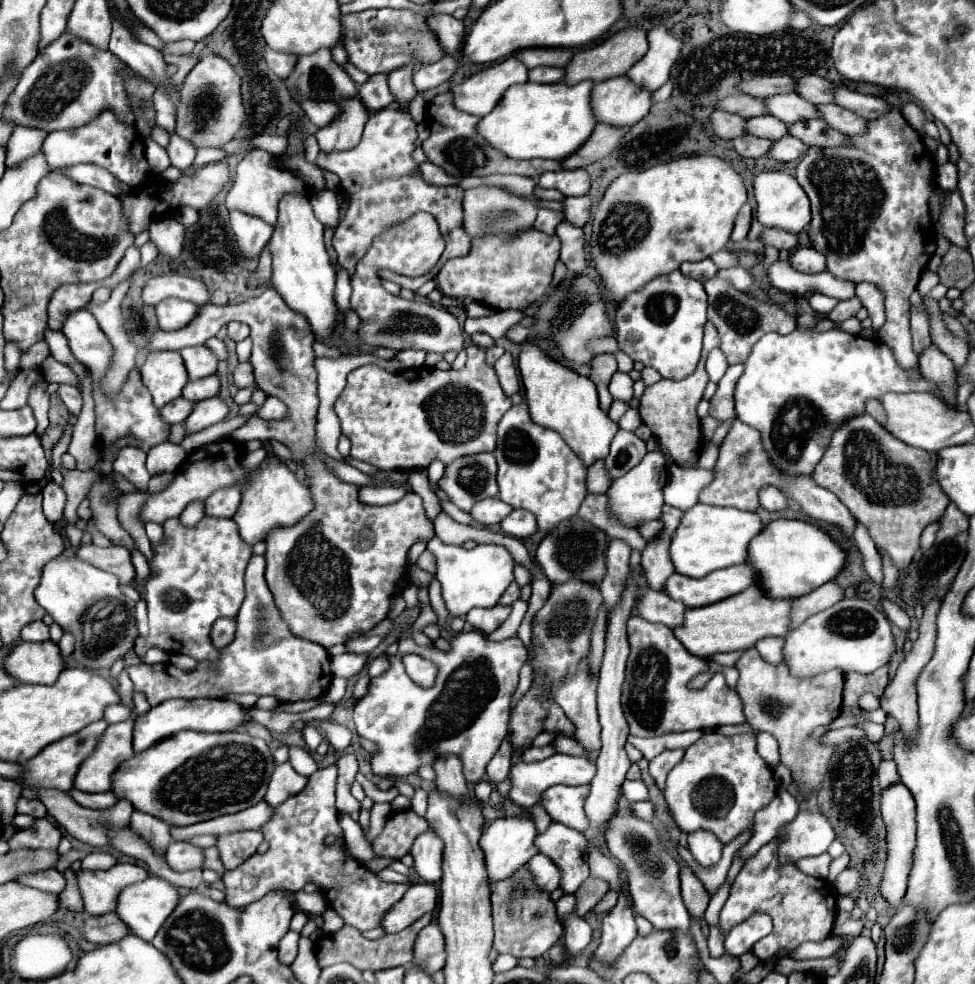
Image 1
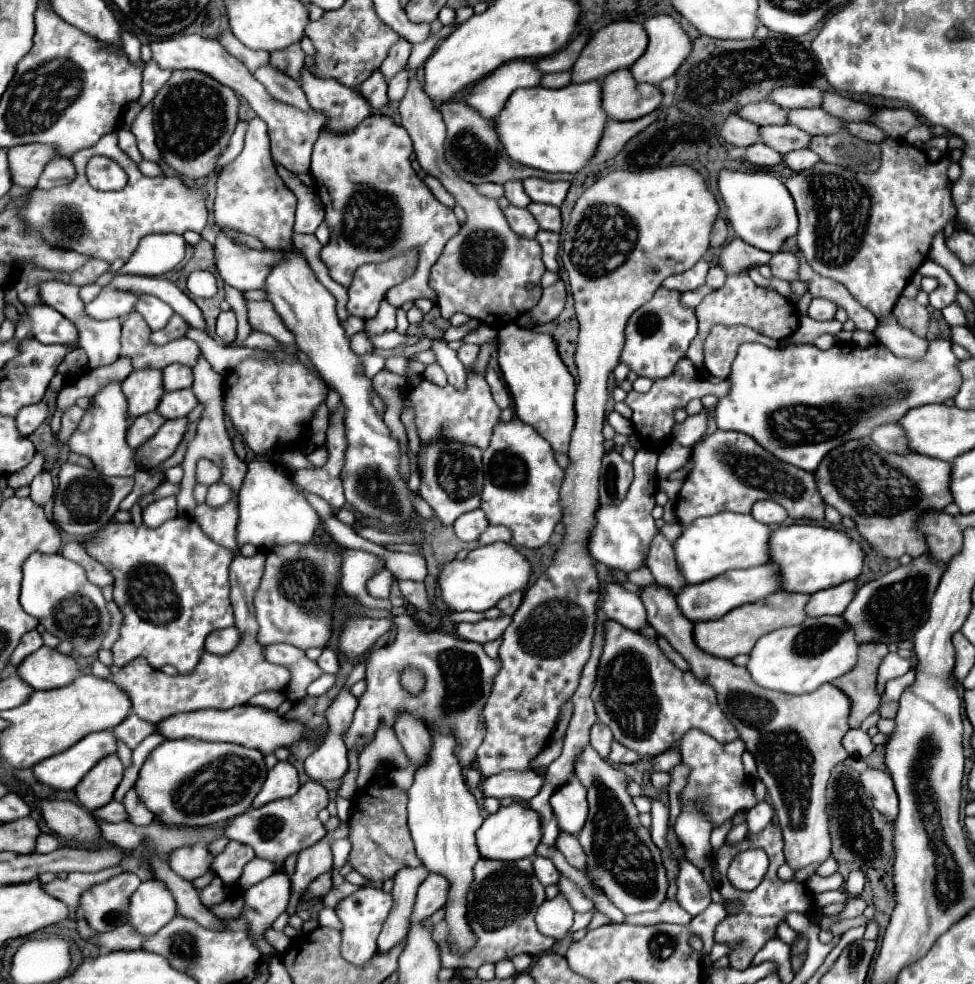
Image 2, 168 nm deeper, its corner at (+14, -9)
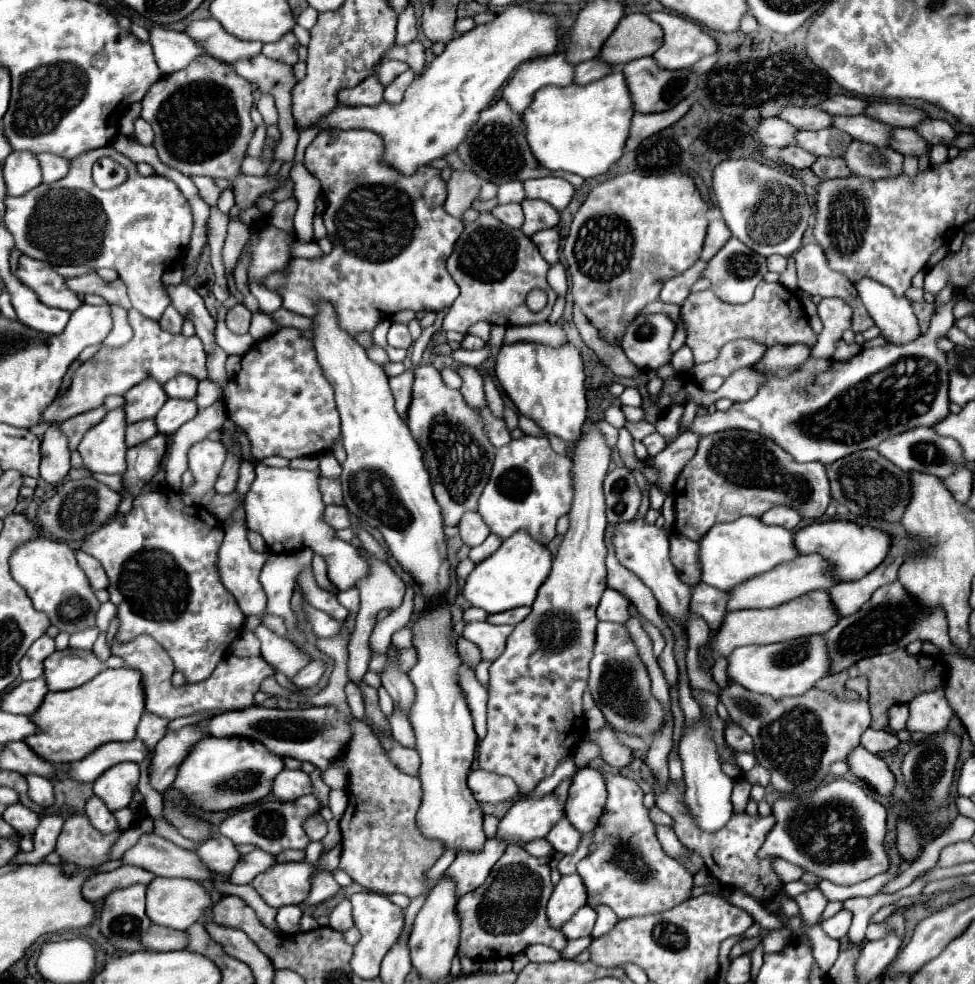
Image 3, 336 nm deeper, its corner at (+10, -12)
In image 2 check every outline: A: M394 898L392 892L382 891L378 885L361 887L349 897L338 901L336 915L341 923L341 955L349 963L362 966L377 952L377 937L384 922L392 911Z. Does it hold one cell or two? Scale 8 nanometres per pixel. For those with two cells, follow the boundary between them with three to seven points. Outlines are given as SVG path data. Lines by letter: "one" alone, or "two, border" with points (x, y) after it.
A: one

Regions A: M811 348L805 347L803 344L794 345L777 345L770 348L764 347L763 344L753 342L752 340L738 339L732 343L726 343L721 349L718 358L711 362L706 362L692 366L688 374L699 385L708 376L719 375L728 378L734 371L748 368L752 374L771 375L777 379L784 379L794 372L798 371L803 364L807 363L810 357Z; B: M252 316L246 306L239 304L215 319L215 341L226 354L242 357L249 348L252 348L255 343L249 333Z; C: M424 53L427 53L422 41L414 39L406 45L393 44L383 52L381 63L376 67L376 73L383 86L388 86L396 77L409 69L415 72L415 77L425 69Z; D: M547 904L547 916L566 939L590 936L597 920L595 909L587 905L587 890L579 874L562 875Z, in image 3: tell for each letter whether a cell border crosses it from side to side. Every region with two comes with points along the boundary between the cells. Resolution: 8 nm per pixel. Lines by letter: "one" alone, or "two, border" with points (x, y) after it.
A: two, border (767, 348), (754, 363), (747, 367)
B: two, border (224, 315), (224, 321), (232, 331), (239, 334), (248, 333)
C: two, border (381, 63), (385, 59), (395, 58), (403, 60), (409, 68)
D: two, border (586, 905), (583, 905), (561, 928)

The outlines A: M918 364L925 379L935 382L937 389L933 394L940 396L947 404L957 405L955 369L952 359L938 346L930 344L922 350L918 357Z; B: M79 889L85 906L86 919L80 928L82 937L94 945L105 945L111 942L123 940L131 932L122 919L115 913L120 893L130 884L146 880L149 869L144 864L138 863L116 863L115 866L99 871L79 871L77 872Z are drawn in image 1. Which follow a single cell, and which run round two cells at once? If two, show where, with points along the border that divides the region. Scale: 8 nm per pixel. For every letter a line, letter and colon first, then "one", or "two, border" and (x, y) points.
A: one
B: two, border (114, 912), (100, 915), (86, 916)

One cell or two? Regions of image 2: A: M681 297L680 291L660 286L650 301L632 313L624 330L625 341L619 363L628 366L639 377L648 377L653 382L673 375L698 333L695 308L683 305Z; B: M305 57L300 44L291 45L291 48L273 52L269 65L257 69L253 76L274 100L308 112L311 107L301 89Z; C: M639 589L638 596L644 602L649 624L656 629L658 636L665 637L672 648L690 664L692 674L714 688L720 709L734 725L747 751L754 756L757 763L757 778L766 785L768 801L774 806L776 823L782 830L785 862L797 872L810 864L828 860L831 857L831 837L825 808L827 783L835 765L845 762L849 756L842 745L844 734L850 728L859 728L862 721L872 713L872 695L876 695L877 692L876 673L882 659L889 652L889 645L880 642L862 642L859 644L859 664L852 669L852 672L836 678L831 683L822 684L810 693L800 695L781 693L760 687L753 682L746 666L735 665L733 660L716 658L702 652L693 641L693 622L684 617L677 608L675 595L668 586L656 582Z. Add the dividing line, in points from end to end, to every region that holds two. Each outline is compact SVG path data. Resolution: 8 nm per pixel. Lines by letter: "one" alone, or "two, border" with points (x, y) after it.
A: one
B: two, border (269, 65), (287, 74), (300, 84)
C: two, border (830, 683), (836, 686), (848, 699), (846, 721), (850, 727)

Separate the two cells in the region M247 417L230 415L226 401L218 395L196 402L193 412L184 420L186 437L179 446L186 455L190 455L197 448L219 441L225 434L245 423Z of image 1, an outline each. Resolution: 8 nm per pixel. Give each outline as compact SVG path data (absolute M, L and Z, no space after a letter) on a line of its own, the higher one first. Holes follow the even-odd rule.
M218 395L196 402L194 403L193 412L190 412L189 416L184 420L185 434L198 433L213 424L221 422L227 416L230 416L228 405Z
M236 414L227 416L224 420L221 420L221 422L205 428L205 430L186 435L179 446L186 452L186 455L190 455L192 452L195 452L197 448L202 448L202 446L207 446L207 444L219 441L225 434L228 434L231 430L245 423L247 417L248 416L239 416Z

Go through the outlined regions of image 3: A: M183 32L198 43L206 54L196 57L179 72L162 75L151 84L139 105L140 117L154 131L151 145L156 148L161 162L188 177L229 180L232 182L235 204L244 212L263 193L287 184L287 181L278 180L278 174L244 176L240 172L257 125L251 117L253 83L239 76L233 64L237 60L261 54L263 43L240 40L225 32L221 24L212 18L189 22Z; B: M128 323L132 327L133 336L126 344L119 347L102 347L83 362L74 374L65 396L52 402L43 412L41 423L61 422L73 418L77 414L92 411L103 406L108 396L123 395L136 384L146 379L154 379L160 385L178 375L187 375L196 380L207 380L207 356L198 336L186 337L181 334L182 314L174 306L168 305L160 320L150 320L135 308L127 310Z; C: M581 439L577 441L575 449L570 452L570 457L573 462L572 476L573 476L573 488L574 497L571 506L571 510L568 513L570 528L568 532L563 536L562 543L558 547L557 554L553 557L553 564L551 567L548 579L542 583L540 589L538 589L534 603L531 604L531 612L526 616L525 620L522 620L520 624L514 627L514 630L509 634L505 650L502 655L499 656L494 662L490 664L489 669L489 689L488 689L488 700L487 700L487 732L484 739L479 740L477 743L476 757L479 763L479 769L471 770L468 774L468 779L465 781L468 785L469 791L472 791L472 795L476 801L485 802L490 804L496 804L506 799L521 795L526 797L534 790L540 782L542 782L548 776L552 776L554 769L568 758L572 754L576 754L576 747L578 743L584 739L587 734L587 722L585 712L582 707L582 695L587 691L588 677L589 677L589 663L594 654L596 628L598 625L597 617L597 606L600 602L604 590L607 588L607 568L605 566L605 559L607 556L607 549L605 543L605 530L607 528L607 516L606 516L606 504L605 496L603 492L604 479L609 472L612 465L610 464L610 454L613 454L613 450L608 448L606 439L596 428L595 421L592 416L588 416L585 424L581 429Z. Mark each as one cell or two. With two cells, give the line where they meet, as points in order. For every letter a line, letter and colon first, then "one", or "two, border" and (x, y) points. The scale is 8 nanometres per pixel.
A: two, border (206, 54), (227, 61), (232, 65)
B: two, border (158, 321), (157, 323), (163, 329), (172, 333), (180, 333)
C: two, border (479, 769), (483, 768), (498, 775), (508, 776), (515, 783), (517, 794)

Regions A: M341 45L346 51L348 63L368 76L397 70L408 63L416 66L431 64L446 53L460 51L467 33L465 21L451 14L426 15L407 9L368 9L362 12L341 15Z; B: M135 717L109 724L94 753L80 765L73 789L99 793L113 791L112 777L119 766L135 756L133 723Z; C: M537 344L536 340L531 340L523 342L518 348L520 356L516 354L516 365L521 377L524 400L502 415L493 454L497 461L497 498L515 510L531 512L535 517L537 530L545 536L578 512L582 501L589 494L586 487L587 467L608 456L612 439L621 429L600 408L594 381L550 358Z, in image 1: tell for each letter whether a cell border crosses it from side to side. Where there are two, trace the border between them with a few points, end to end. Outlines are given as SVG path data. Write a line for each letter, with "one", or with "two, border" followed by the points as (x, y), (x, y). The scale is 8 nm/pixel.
A: two, border (427, 15), (426, 25), (445, 53)
B: one
C: two, border (524, 400), (531, 419), (535, 423), (553, 429), (586, 467)

